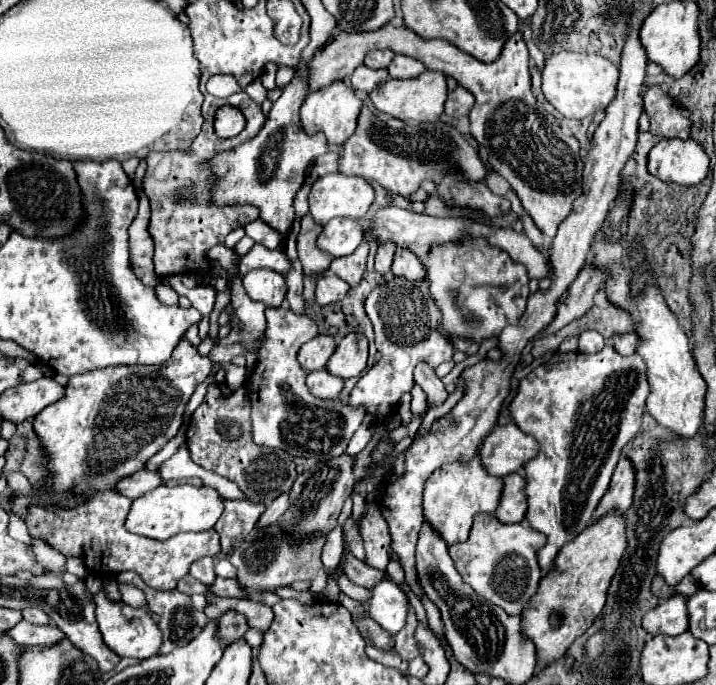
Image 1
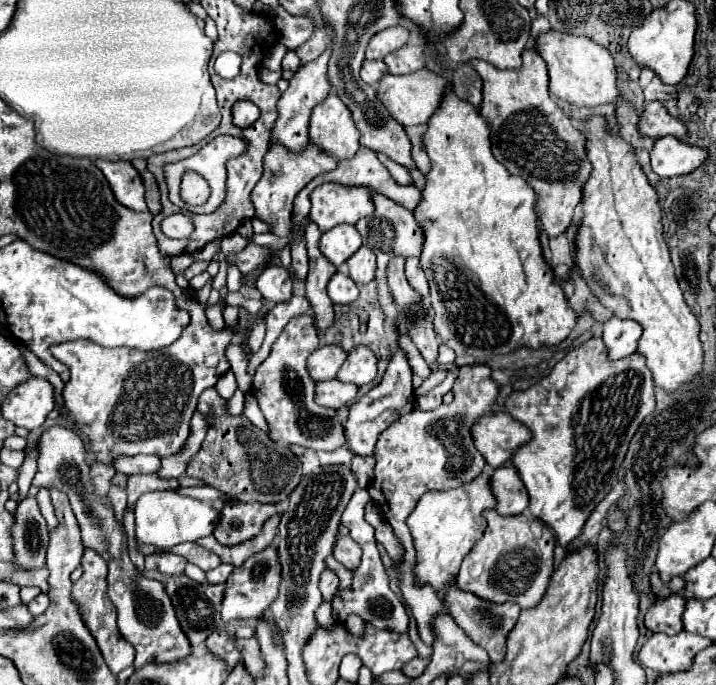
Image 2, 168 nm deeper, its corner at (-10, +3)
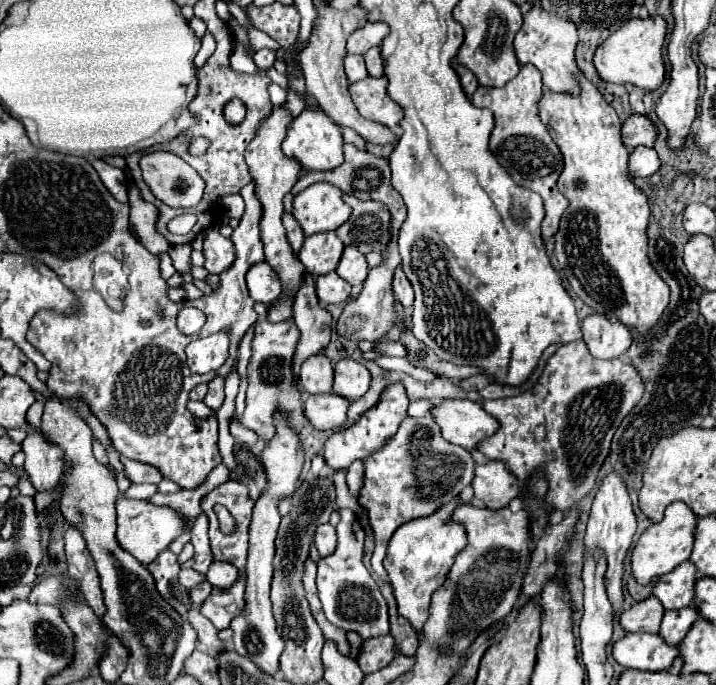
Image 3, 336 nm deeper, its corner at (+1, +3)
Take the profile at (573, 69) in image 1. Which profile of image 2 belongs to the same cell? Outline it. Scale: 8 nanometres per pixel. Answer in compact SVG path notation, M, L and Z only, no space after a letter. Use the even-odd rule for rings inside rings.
M553 30L543 34L537 40L535 48L541 54L541 58L547 62L549 90L555 96L579 108L595 108L595 106L617 100L619 96L617 70L615 70L615 60L607 48L595 44L589 38L569 36L569 34L561 34Z

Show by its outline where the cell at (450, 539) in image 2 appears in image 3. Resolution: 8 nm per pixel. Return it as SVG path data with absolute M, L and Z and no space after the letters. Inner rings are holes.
M452 500L426 518L402 524L394 532L388 546L384 568L388 572L398 602L398 612L414 626L416 632L420 632L424 622L428 620L428 606L432 594L444 584L456 554L466 546L466 532L460 524L442 524L458 504L460 504L458 500Z

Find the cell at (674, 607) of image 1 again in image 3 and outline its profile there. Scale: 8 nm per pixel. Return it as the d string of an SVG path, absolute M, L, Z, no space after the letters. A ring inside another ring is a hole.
M650 596L642 602L634 602L630 610L620 614L620 626L624 628L624 632L650 632L656 634L662 622L662 614L664 608L660 606L660 602Z

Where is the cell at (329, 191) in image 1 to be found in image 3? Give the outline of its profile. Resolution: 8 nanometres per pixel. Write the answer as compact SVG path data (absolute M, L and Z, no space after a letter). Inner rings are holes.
M326 182L310 184L294 196L294 218L300 222L306 236L332 232L350 216L350 206L344 204L342 192Z

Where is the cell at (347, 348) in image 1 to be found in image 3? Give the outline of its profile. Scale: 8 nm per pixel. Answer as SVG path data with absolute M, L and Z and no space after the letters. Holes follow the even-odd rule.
M344 358L336 362L334 366L334 394L340 394L342 398L354 402L362 398L370 388L370 372L364 364Z

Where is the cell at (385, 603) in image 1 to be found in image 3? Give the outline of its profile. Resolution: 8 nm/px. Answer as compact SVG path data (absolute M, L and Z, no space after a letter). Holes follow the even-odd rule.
M340 510L342 520L336 526L338 532L338 546L336 552L318 560L318 592L324 606L326 618L346 632L356 632L360 638L374 638L384 636L390 632L388 626L388 606L386 600L374 582L372 574L366 570L362 556L364 556L364 530L356 520L352 510Z

